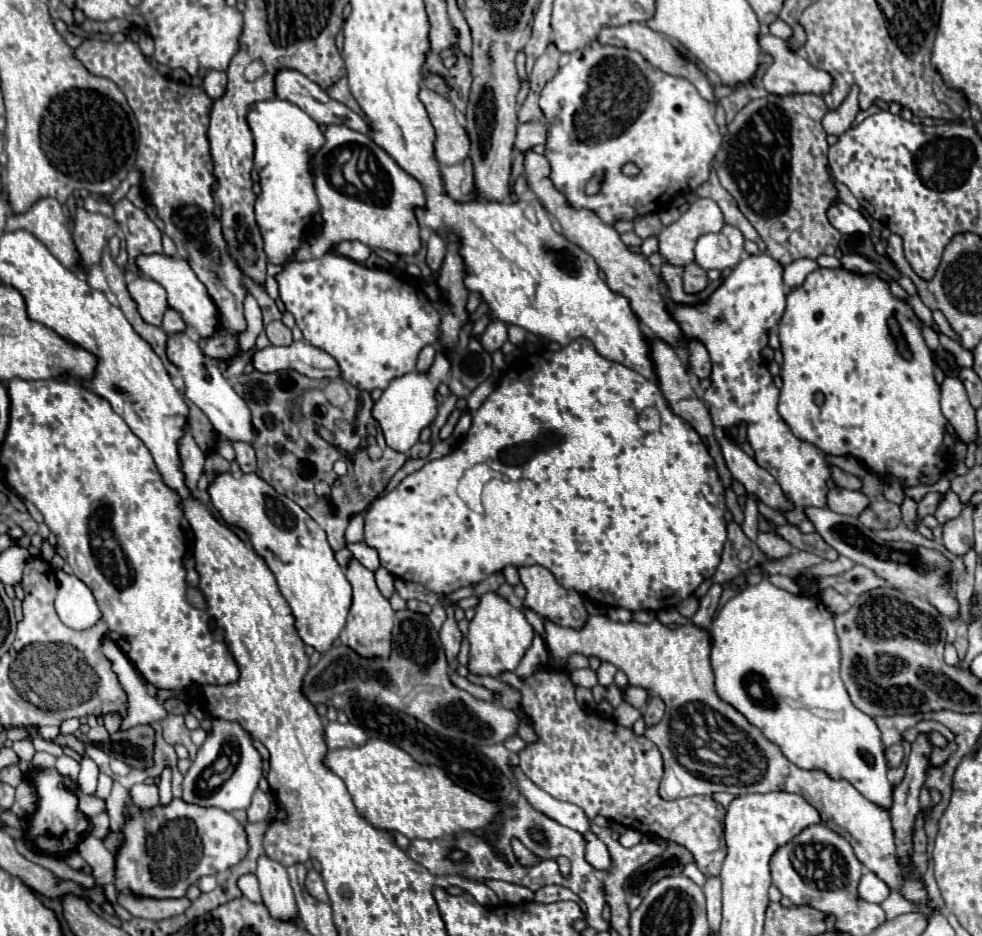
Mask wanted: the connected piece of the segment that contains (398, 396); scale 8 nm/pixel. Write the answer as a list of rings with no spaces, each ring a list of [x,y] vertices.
[[[439,346],[433,364],[429,366],[429,370],[425,372],[409,372],[401,378],[395,378],[385,390],[383,396],[375,402],[373,408],[373,418],[381,424],[381,430],[385,434],[387,444],[397,450],[397,452],[409,452],[409,448],[419,442],[419,434],[423,428],[427,428],[435,416],[437,416],[437,402],[435,402],[435,394],[437,394],[437,386],[441,382],[445,382],[445,378],[449,376],[451,370],[451,360],[449,360],[449,350]]]

